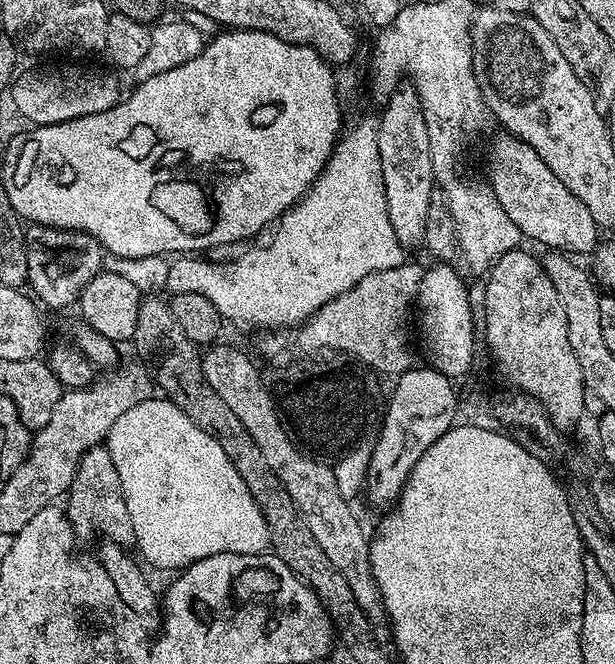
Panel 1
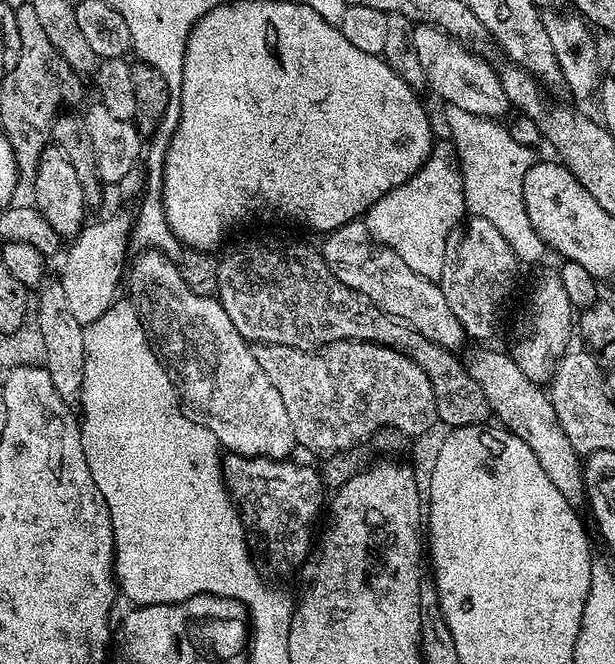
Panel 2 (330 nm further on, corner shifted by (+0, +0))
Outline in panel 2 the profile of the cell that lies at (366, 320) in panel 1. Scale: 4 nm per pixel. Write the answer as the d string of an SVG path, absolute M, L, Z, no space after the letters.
M343 340L326 344L314 352L303 352L297 348L277 344L257 344L252 348L252 353L254 358L258 358L258 366L266 370L266 378L270 378L274 386L278 386L278 394L282 394L282 402L286 405L286 415L290 418L290 426L294 426L294 438L301 449L309 448L312 452L324 452L323 454L339 454L355 449L355 444L360 444L371 436L373 439L382 428L396 428L404 436L415 438L415 436L424 436L432 427L437 427L434 386L430 386L430 378L426 378L426 370L422 370L422 366L418 366L418 362L414 362L406 354L388 348L384 344L371 344L365 340Z

